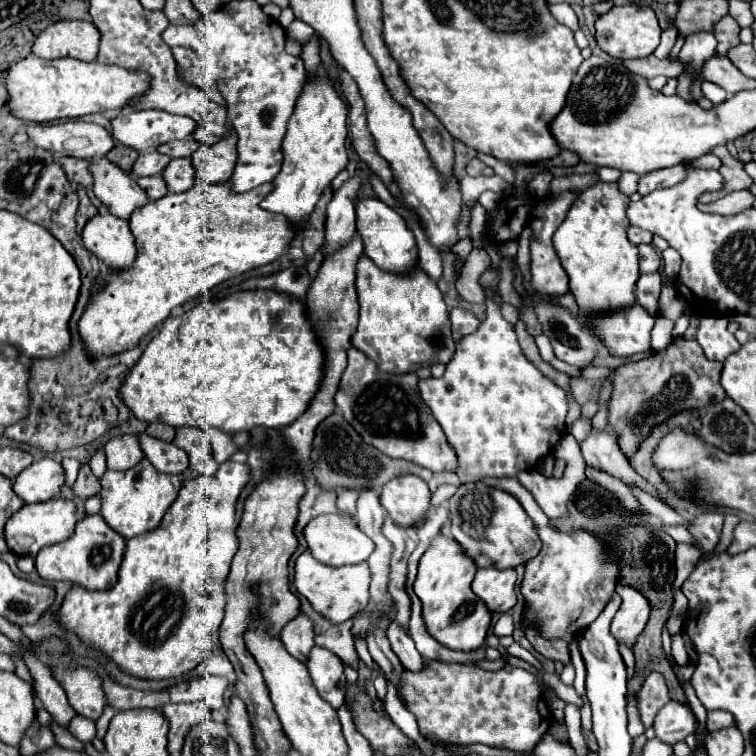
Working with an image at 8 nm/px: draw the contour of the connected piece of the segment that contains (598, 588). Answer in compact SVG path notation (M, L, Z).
M487 478L485 482L489 486L509 490L521 502L543 542L541 552L527 562L525 578L521 584L527 618L541 624L541 634L545 638L561 638L571 642L573 636L579 636L579 632L583 632L603 612L607 600L611 598L617 578L617 560L613 556L605 556L605 546L589 536L589 532L577 530L563 534L549 526L547 516L517 478Z

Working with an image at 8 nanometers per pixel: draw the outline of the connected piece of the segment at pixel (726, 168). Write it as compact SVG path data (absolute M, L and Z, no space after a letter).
M715 146L715 148L711 150L711 154L719 156L721 162L723 162L723 166L719 168L719 172L721 172L721 176L723 176L723 184L725 184L725 186L723 186L721 190L717 190L717 192L705 192L705 194L699 198L699 202L715 202L715 200L727 196L729 192L747 190L747 188L753 184L753 180L751 180L751 178L747 176L747 172L743 170L743 162L741 162L739 158L733 158L725 146Z

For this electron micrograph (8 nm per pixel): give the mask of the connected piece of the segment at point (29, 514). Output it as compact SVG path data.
M53 498L53 500L47 500L47 502L39 502L39 504L25 504L19 512L15 512L11 516L11 520L5 526L9 550L15 552L15 554L37 556L37 552L41 548L71 538L73 532L75 532L75 522L77 522L77 516L75 516L73 500Z

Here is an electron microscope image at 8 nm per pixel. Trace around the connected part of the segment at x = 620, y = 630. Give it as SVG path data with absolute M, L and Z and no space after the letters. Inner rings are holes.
M617 586L617 592L623 598L623 604L611 622L611 634L619 644L633 648L637 636L643 632L649 620L651 606L635 588Z

